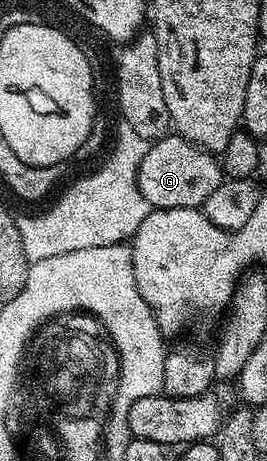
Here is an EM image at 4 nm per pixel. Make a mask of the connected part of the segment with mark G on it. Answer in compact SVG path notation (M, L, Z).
M168 134L154 141L148 147L145 158L141 158L141 166L137 174L137 182L143 197L151 203L152 209L156 208L198 208L202 209L205 198L217 190L217 186L225 179L223 165L212 153L204 148L197 147L185 137L178 134Z

